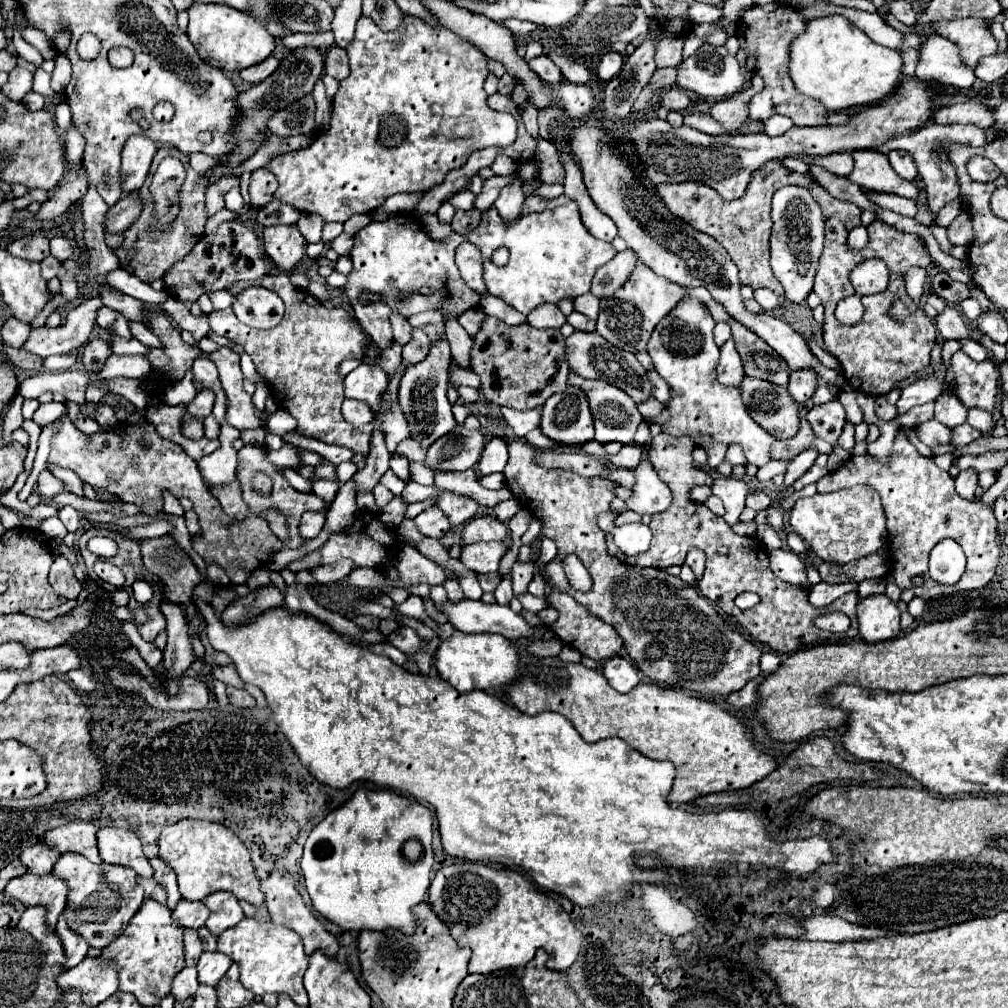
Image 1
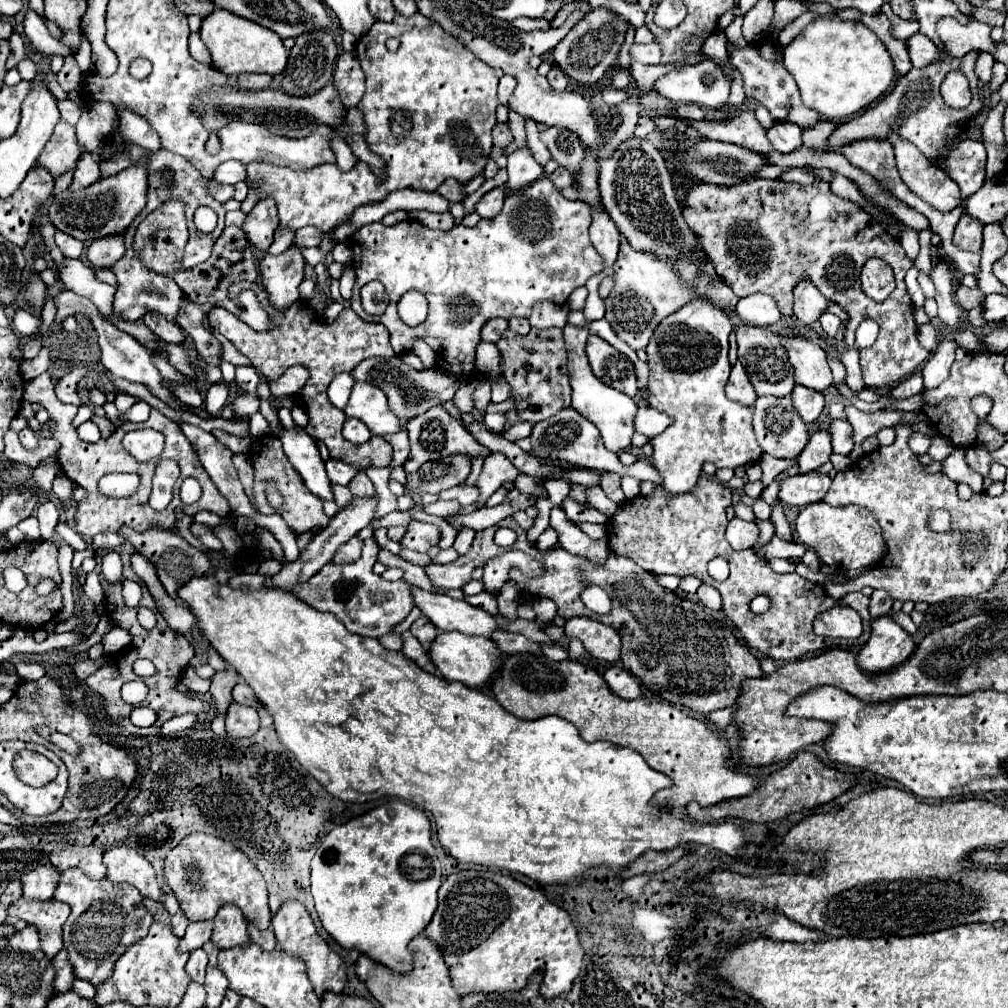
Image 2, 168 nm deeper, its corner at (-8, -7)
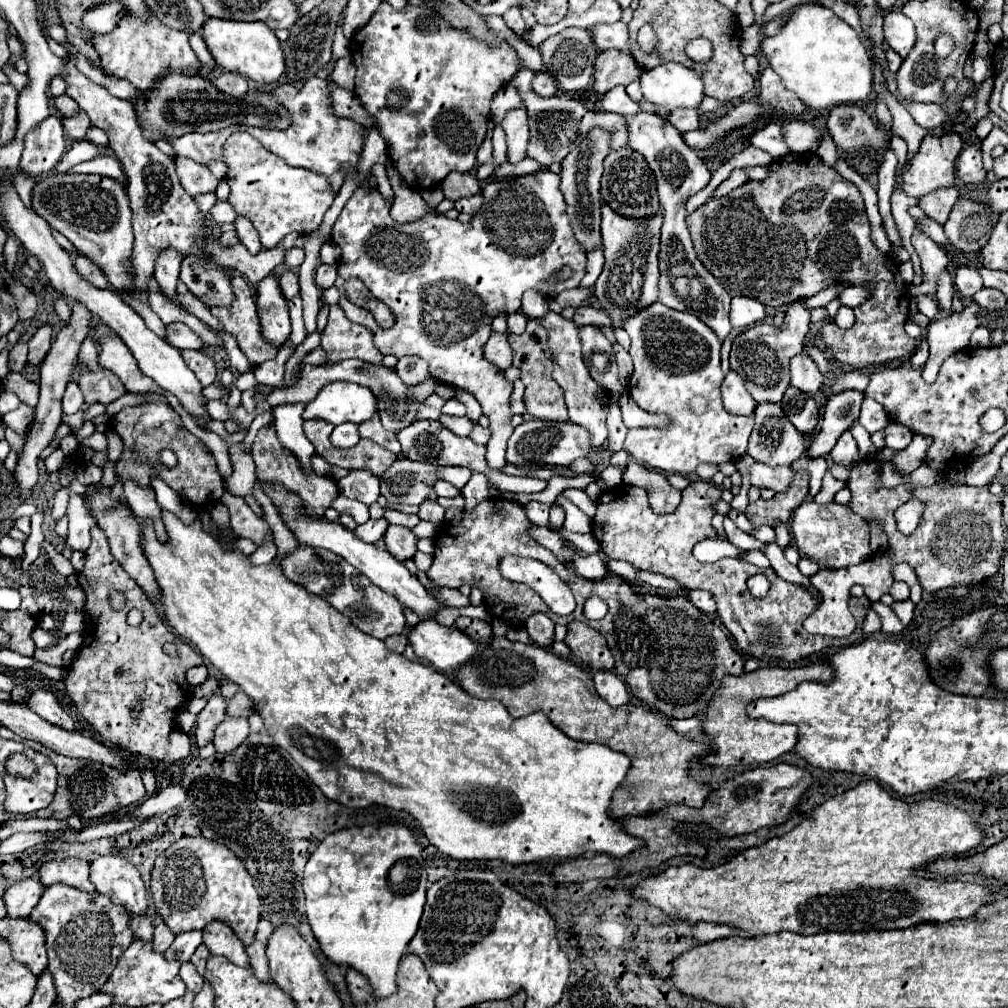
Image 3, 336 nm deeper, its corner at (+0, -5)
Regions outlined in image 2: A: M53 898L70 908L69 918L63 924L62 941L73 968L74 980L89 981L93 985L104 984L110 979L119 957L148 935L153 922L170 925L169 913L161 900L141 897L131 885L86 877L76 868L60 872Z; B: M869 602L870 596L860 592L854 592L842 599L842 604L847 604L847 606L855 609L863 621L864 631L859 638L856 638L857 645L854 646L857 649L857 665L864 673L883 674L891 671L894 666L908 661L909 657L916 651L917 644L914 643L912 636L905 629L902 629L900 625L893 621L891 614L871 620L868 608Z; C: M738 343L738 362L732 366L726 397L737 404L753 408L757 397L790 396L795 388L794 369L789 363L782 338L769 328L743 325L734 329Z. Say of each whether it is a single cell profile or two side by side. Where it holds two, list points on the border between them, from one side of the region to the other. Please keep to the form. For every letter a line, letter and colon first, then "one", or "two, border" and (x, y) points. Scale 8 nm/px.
A: two, border (143, 897), (142, 904), (154, 921)
B: two, border (872, 620), (868, 639), (857, 649)
C: two, border (738, 362), (744, 369), (758, 396)

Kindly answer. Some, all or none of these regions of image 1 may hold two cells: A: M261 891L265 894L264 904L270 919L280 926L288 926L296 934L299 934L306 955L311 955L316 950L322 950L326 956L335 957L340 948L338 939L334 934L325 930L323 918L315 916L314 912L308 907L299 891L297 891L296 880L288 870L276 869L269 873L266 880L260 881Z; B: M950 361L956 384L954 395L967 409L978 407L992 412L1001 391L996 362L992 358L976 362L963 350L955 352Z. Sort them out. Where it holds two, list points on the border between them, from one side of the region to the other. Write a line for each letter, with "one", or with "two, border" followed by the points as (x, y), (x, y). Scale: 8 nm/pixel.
A: one
B: one

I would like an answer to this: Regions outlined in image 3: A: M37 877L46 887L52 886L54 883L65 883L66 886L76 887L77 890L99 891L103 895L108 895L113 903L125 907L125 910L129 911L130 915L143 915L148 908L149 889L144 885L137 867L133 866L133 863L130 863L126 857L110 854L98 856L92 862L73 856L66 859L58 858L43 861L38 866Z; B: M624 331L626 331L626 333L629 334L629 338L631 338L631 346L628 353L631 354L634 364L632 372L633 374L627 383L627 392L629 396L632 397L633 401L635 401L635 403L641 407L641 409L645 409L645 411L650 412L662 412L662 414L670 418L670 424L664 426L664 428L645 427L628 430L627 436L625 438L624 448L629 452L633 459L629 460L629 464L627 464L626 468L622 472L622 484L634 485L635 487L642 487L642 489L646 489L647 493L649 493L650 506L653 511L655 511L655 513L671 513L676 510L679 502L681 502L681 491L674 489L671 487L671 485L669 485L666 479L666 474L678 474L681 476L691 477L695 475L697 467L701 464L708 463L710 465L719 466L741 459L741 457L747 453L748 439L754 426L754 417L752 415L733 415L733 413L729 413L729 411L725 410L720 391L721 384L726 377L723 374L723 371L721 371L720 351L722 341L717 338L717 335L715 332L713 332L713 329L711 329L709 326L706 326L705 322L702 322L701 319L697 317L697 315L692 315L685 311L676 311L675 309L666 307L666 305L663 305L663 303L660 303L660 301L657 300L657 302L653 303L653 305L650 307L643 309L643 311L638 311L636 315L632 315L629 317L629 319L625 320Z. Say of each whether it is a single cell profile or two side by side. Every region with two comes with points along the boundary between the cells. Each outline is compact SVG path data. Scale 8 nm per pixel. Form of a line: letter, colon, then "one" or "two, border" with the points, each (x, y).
A: two, border (90, 862), (89, 879), (95, 889)
B: two, border (633, 459), (649, 467), (665, 474)

